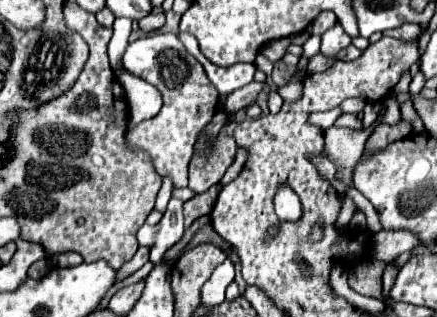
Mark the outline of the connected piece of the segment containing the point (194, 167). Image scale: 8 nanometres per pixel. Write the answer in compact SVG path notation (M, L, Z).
M219 136L215 140L215 152L209 158L195 154L189 164L189 188L193 192L205 192L213 184L219 184L235 160L235 150L237 144L233 138Z

